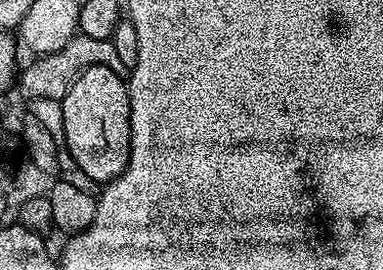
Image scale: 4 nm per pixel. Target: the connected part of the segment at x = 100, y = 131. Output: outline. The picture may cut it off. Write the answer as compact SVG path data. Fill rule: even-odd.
M94 64L85 67L75 76L71 86L60 103L60 112L64 122L64 147L72 154L76 167L88 179L93 179L99 185L107 185L119 177L128 163L128 145L132 140L130 125L130 101L128 100L128 84L120 79L106 65Z

